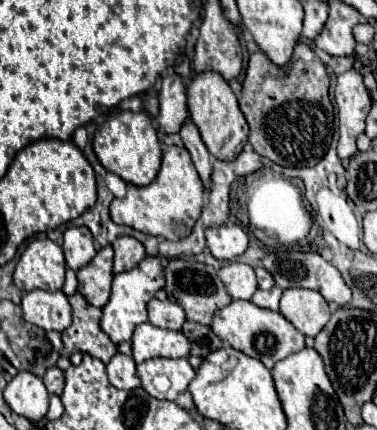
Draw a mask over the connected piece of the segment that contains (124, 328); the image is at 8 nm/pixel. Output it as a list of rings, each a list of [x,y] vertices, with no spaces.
[[[147,255],[131,271],[125,271],[125,273],[119,273],[113,277],[111,299],[103,307],[103,317],[101,317],[101,329],[111,337],[111,341],[123,343],[123,341],[129,341],[133,337],[135,327],[147,321],[147,303],[163,287],[165,287],[165,265],[163,265],[163,259],[159,255],[155,255],[155,257]]]

